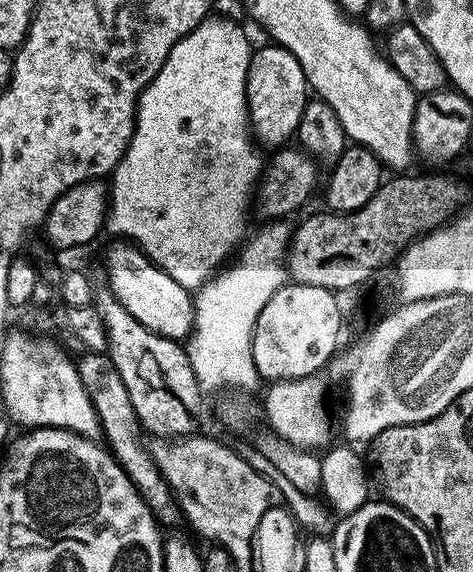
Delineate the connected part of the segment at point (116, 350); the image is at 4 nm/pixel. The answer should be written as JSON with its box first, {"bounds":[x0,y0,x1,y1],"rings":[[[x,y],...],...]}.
{"bounds":[92,288,206,438],"rings":[[[98,288],[94,292],[92,303],[95,310],[102,317],[106,329],[106,345],[112,364],[116,364],[116,372],[120,372],[120,380],[124,380],[124,388],[128,388],[128,396],[132,400],[132,408],[138,417],[138,423],[143,431],[154,438],[189,438],[203,429],[202,417],[206,414],[206,406],[202,403],[204,391],[198,385],[194,369],[190,363],[190,355],[182,350],[173,338],[165,338],[140,324],[132,312],[128,312],[116,300],[116,296],[109,288]]]}

